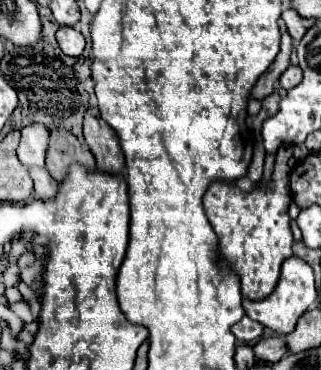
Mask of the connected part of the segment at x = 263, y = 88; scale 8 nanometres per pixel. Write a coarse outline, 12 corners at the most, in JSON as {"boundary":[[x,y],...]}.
{"boundary":[[281,25],[281,51],[251,95],[263,99],[289,67],[293,39]]}

